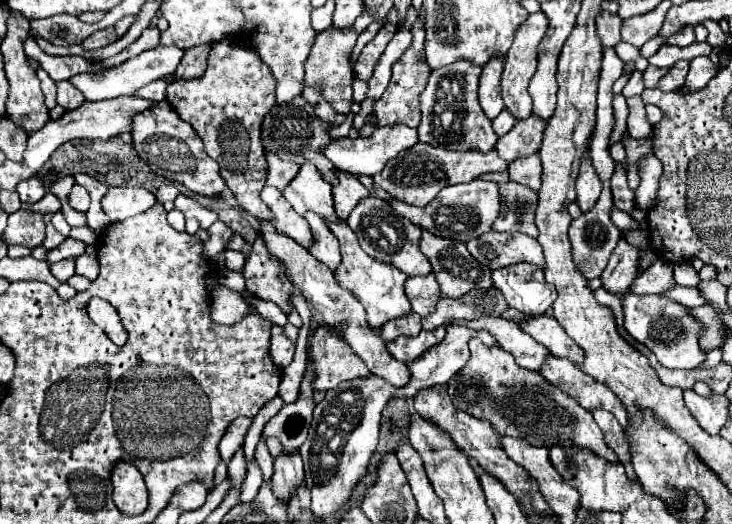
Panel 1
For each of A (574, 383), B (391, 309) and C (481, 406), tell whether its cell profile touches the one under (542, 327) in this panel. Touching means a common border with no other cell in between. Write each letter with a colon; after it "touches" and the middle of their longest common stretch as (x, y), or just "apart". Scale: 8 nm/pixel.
A: touches (566, 359)
B: apart
C: apart

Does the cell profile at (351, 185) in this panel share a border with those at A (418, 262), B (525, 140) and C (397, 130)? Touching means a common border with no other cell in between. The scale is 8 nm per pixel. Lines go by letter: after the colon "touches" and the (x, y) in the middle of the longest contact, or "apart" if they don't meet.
A: touches (356, 206)
B: apart
C: touches (350, 173)

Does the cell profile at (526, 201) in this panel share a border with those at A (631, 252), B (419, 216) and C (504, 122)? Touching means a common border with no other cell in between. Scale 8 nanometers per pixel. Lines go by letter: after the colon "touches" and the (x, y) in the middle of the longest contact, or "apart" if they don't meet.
A: apart
B: touches (501, 206)
C: apart

